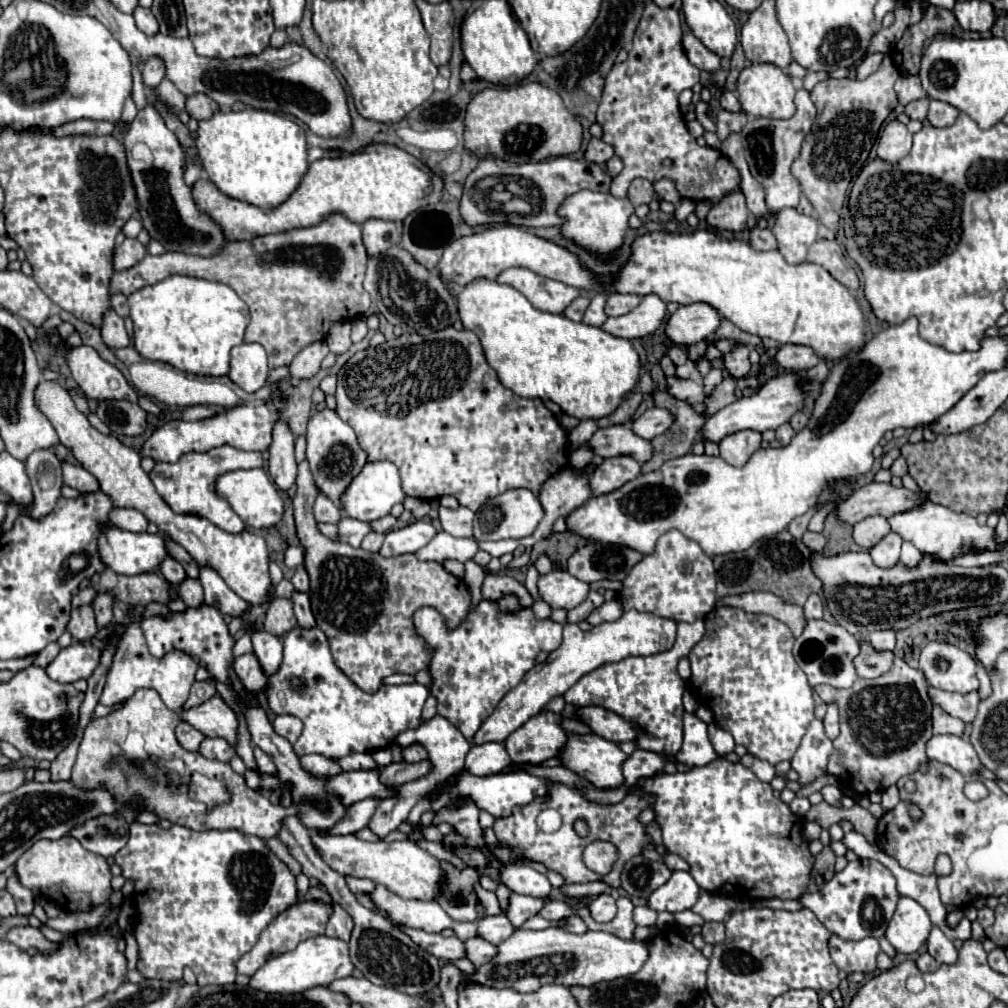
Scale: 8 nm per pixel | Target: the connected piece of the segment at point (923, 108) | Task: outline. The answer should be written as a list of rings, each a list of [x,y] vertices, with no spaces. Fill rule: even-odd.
[[[920,98],[920,100],[914,100],[910,104],[906,104],[906,114],[912,118],[912,120],[924,120],[926,114],[928,114],[928,104],[930,100],[928,98]]]

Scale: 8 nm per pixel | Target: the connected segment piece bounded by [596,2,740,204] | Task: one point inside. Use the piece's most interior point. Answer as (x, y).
(640, 113)

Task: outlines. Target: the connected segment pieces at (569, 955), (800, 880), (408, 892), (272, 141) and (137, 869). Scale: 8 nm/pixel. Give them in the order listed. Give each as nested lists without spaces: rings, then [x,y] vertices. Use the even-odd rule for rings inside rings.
[[[550,926],[544,930],[524,930],[518,928],[514,934],[498,946],[498,954],[488,964],[476,968],[476,972],[466,974],[462,972],[462,986],[464,984],[482,984],[492,988],[512,988],[516,992],[528,994],[536,992],[544,984],[562,984],[562,986],[594,986],[600,982],[610,982],[616,978],[636,974],[648,950],[642,942],[628,942],[614,934],[606,932],[584,932],[584,934],[570,934],[560,930],[558,926]]]
[[[718,758],[702,768],[690,768],[688,772],[656,772],[640,778],[630,792],[632,790],[642,790],[646,796],[654,798],[650,808],[654,810],[654,820],[662,830],[664,848],[682,856],[690,864],[690,874],[706,892],[724,894],[748,904],[756,904],[764,898],[798,900],[806,894],[814,856],[808,850],[808,842],[802,838],[800,818],[786,802],[776,798],[772,786],[758,780],[750,768]]]
[[[312,834],[312,844],[338,874],[356,874],[356,878],[372,878],[376,884],[386,886],[402,898],[410,900],[436,900],[442,894],[442,884],[446,872],[440,866],[440,860],[430,852],[420,848],[412,840],[404,842],[364,842],[356,836],[330,836],[330,834]]]
[[[268,110],[216,112],[210,120],[200,122],[196,148],[202,168],[220,192],[262,210],[284,204],[310,168],[306,132],[294,120]]]
[[[134,822],[130,826],[130,838],[126,842],[126,846],[114,856],[116,864],[122,866],[122,876],[130,878],[136,882],[136,920],[134,920],[134,936],[136,942],[140,946],[140,962],[138,962],[138,970],[146,976],[146,978],[154,978],[154,980],[170,980],[170,982],[180,982],[182,978],[182,968],[190,966],[190,970],[196,974],[198,984],[206,986],[206,984],[232,984],[236,980],[236,962],[242,958],[242,954],[250,952],[252,946],[258,942],[260,932],[280,914],[284,912],[290,904],[296,902],[298,892],[296,892],[296,884],[288,884],[290,882],[290,872],[288,866],[278,860],[278,856],[270,850],[268,842],[264,842],[262,838],[250,836],[250,834],[242,834],[238,830],[206,830],[206,832],[194,832],[190,828],[178,826],[174,824],[172,828],[164,830],[158,824],[146,826],[140,822]]]

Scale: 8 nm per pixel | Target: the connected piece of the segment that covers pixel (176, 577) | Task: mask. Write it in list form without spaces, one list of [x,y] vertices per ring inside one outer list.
[[[168,556],[168,558],[164,558],[164,560],[160,562],[160,572],[162,572],[162,576],[164,576],[172,586],[180,584],[180,582],[186,578],[184,568],[182,568],[176,560],[172,560],[170,556]]]

